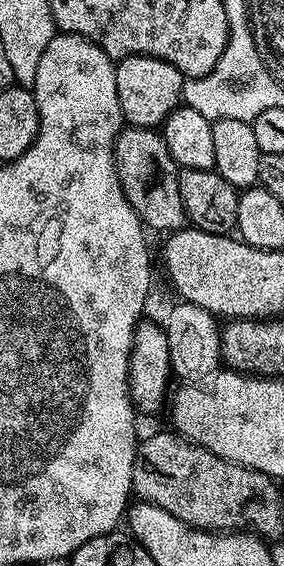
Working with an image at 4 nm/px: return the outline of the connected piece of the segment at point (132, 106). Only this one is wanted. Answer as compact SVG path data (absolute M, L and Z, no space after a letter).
M137 53L133 57L122 58L116 64L115 78L117 79L117 103L121 103L123 119L127 125L155 129L162 126L168 115L180 108L183 101L184 75L168 61Z

